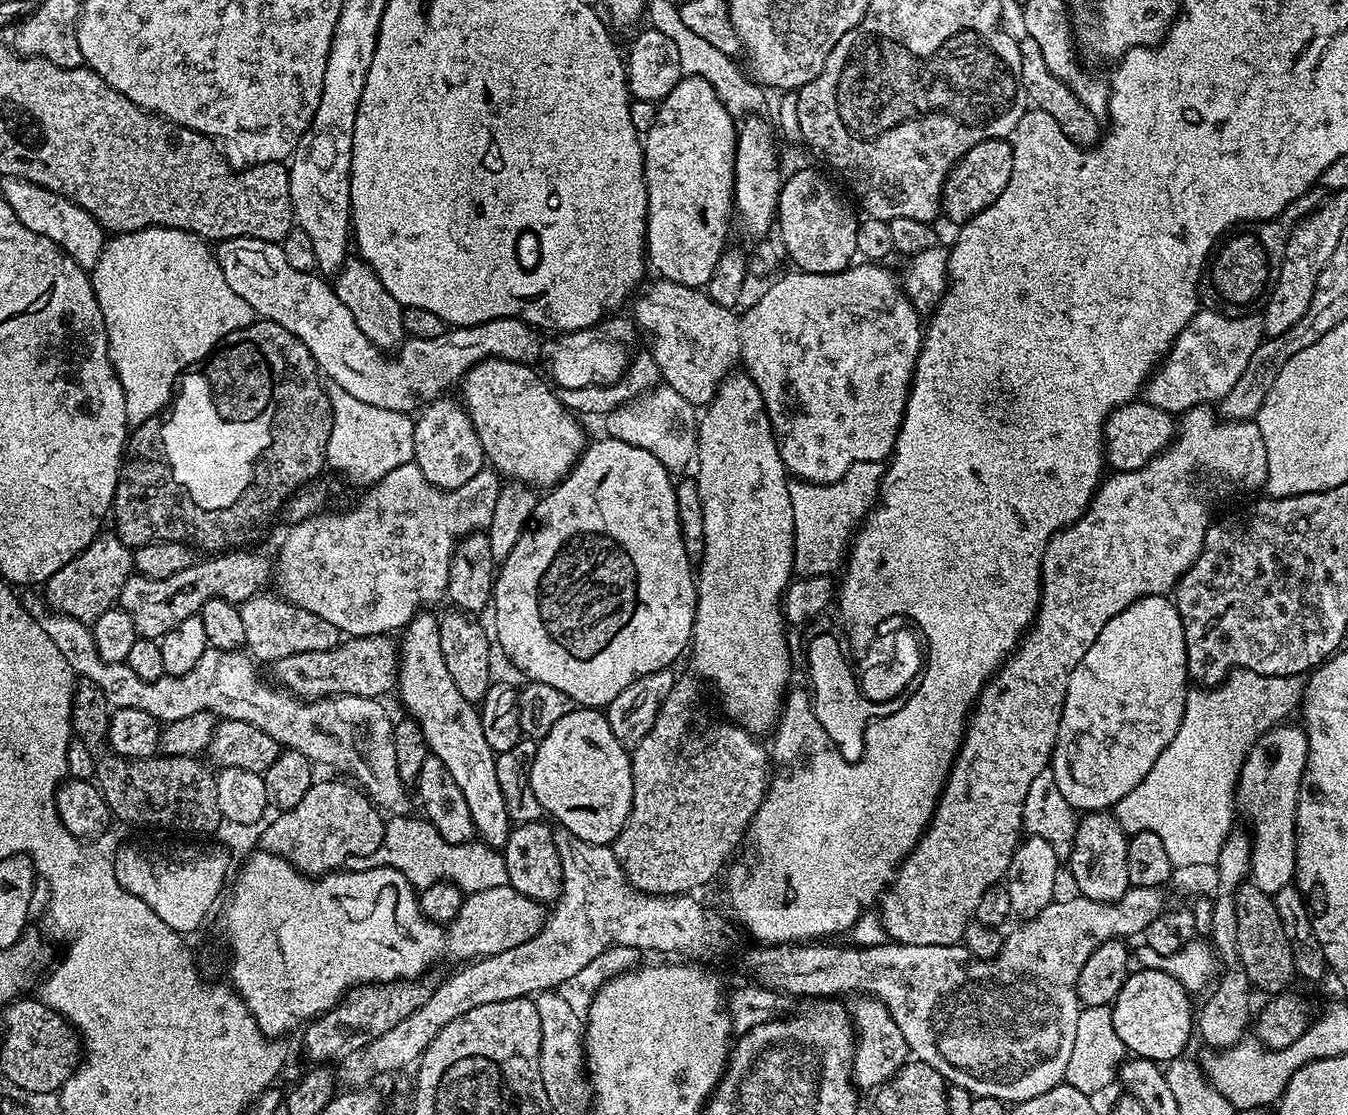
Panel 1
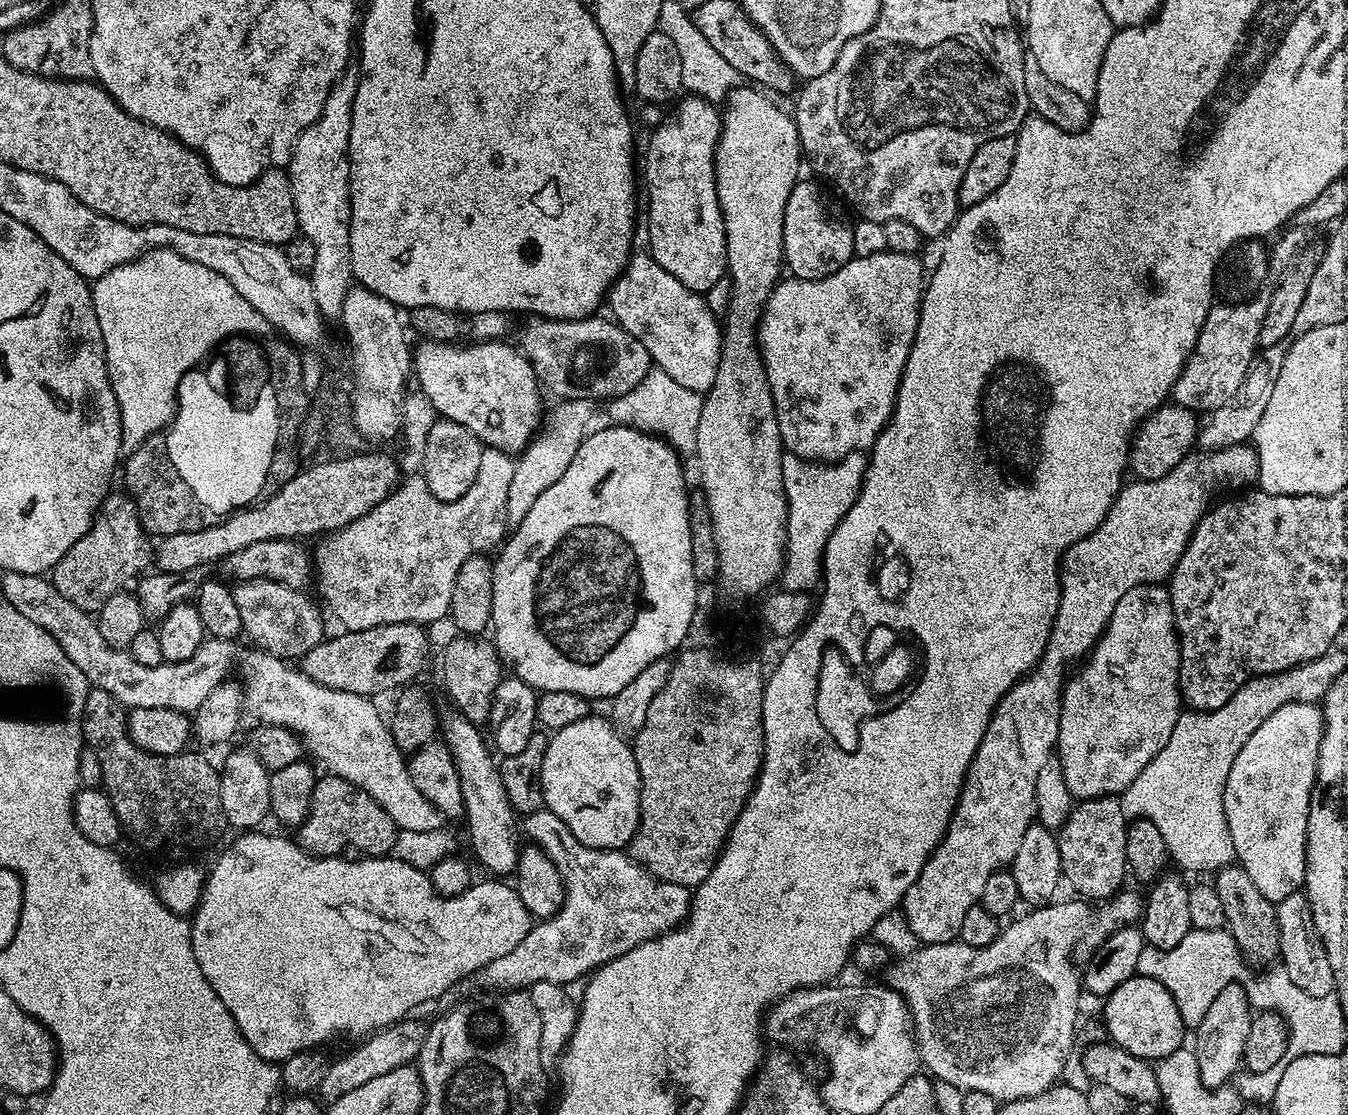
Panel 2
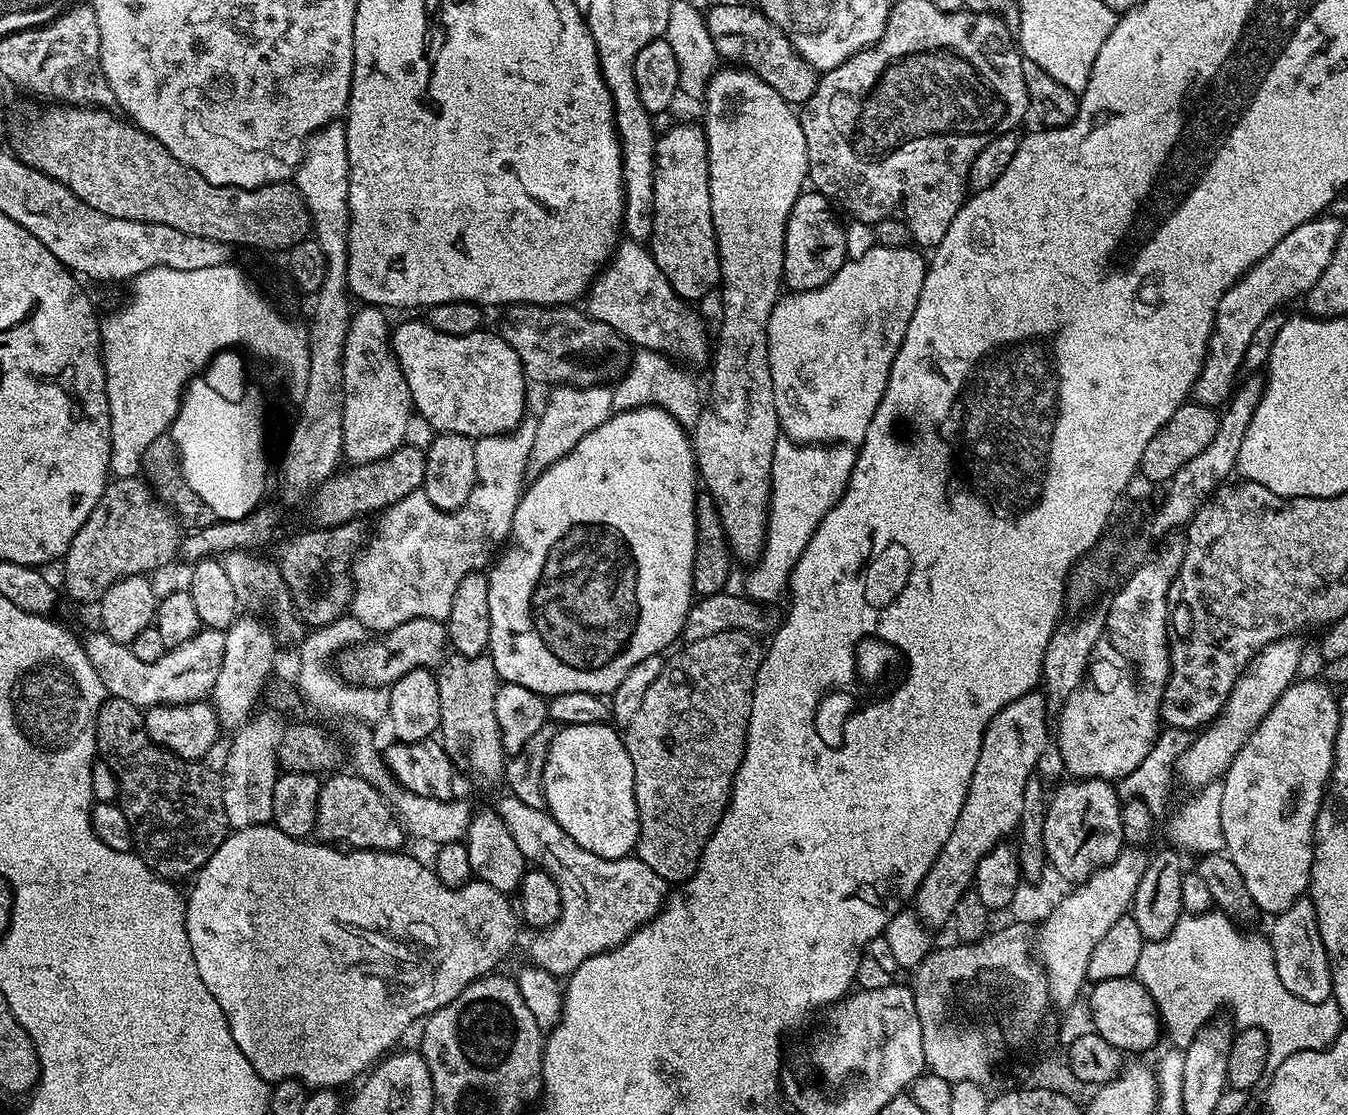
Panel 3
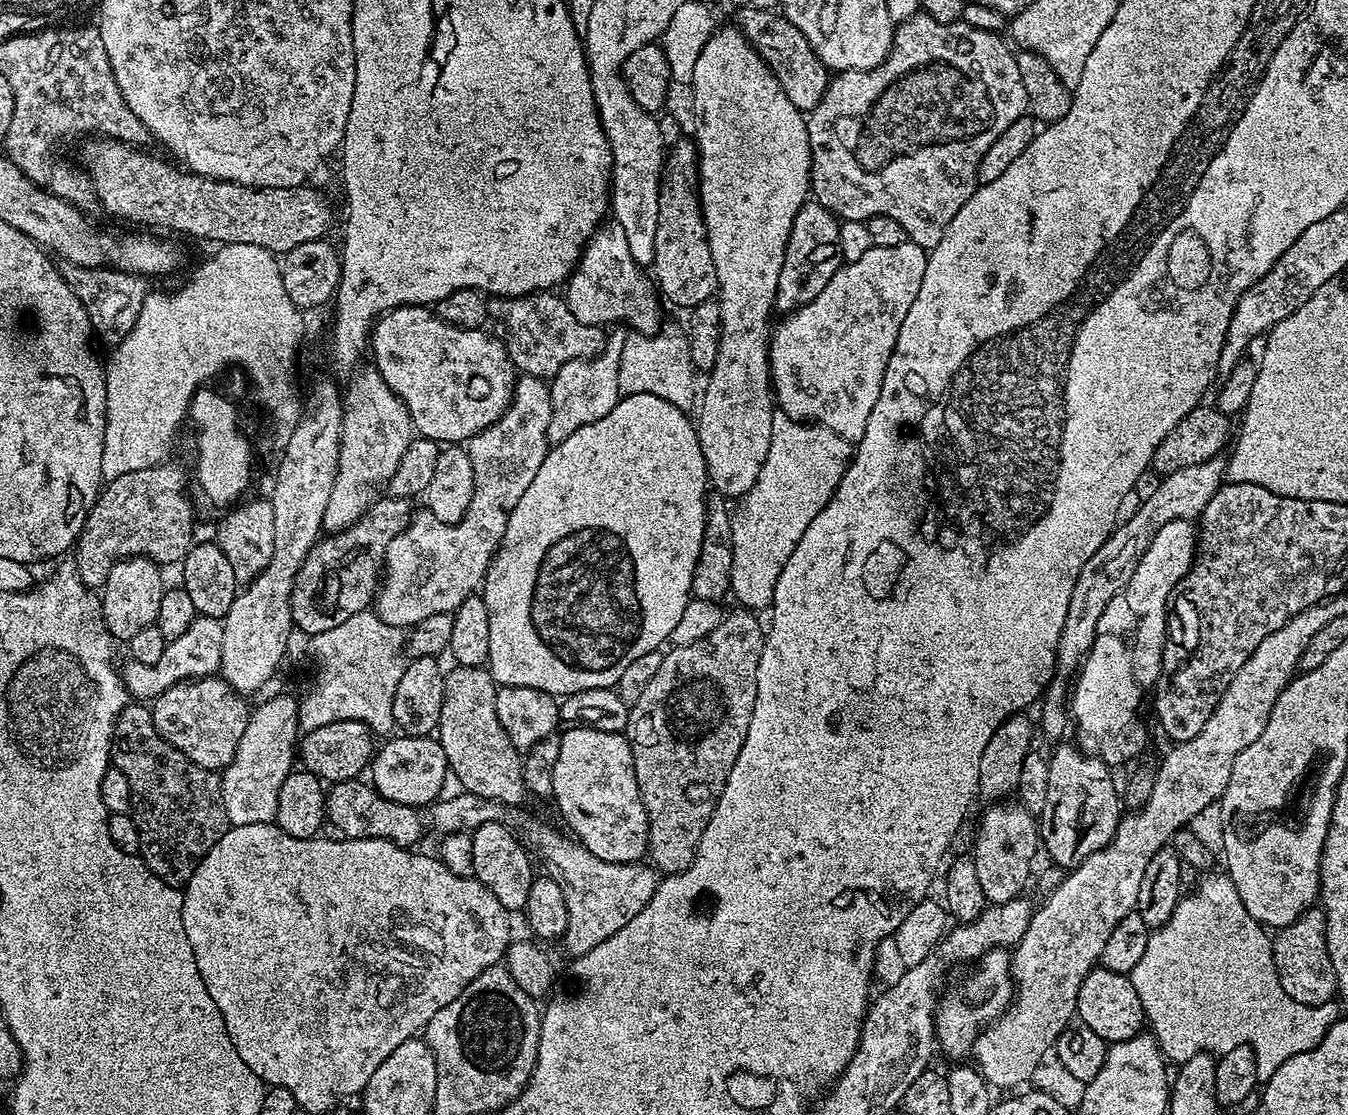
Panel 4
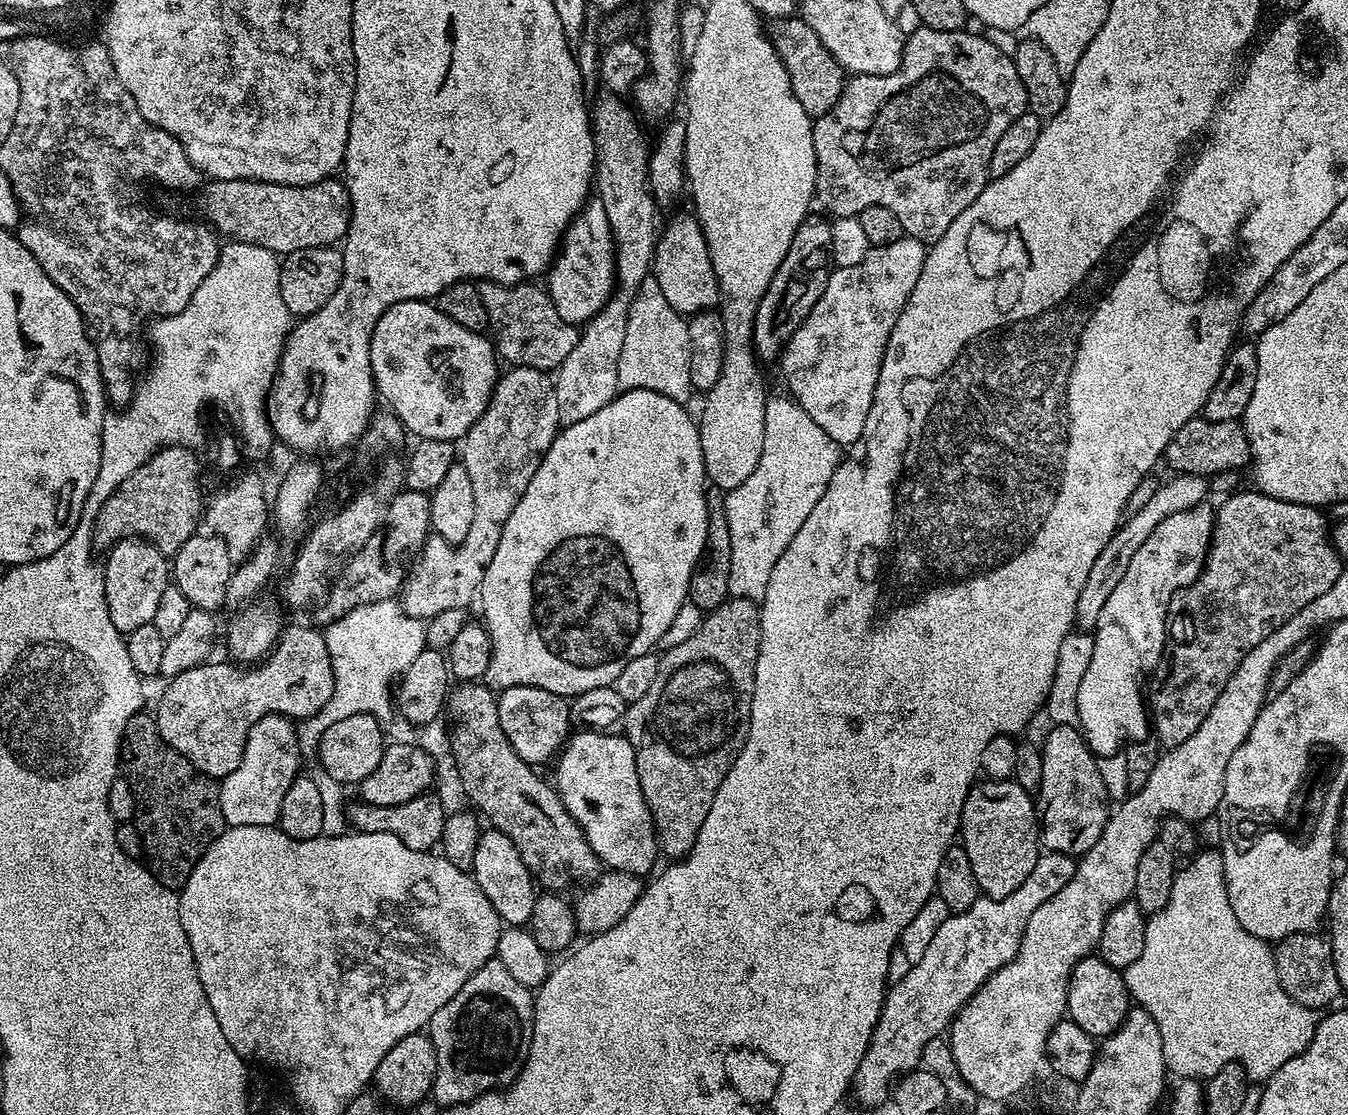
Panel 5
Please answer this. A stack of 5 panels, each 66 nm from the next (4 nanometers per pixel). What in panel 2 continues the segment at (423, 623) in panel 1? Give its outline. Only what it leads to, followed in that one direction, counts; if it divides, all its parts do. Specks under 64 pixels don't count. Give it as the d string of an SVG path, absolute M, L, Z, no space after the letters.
M451 714L442 720L442 743L448 748L456 763L458 778L462 786L462 802L464 803L463 823L468 823L468 840L472 843L472 852L482 867L486 868L493 877L508 878L515 873L516 863L520 857L520 848L516 844L518 836L518 816L513 812L506 798L506 786L502 786L502 778L497 761L488 757L490 744L485 733L475 724L471 724L465 716Z

